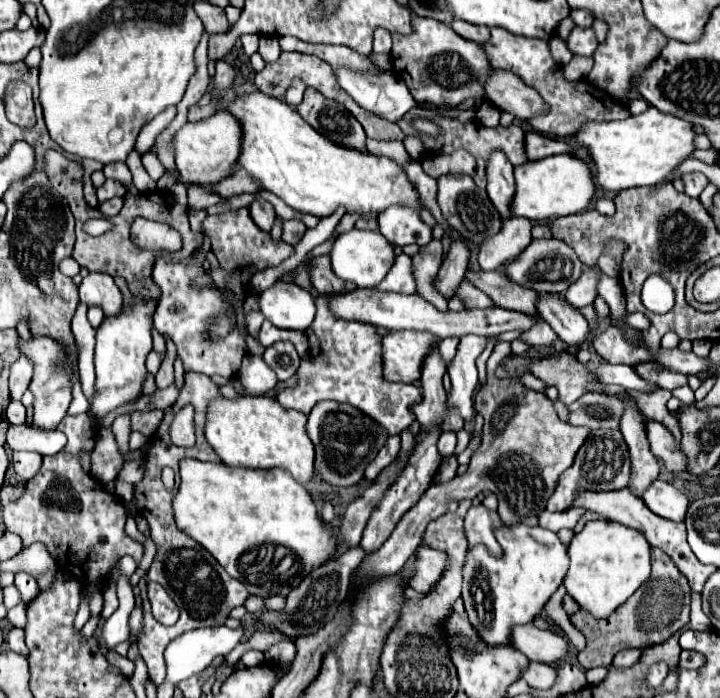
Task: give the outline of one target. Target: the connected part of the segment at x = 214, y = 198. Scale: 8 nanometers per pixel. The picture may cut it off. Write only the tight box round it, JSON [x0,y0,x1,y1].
[187,184,221,210]

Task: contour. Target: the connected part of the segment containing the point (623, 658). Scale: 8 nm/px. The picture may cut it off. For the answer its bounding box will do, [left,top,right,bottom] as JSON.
[613,650,643,666]

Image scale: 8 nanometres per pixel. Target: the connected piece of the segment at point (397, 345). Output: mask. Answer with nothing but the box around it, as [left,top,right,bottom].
[383,330,439,384]

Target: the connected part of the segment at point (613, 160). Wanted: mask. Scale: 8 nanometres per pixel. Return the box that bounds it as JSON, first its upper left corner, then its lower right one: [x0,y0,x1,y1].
[575,106,697,192]

